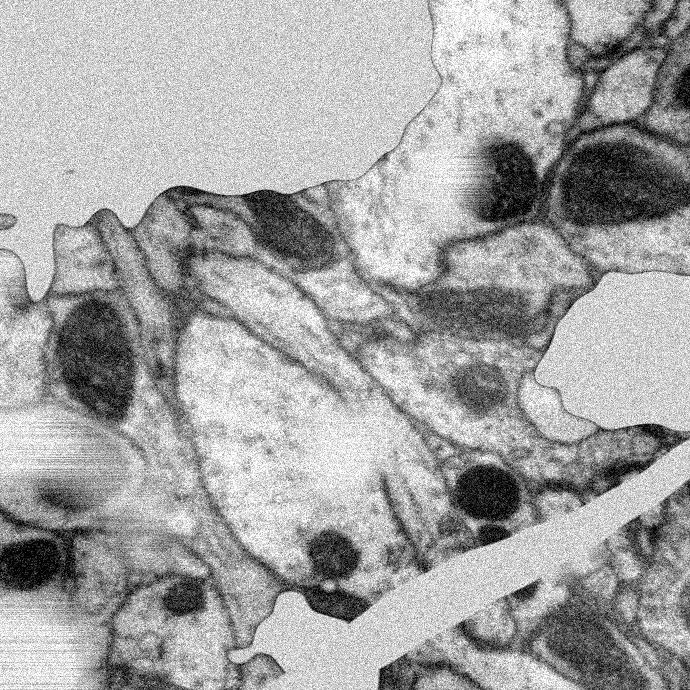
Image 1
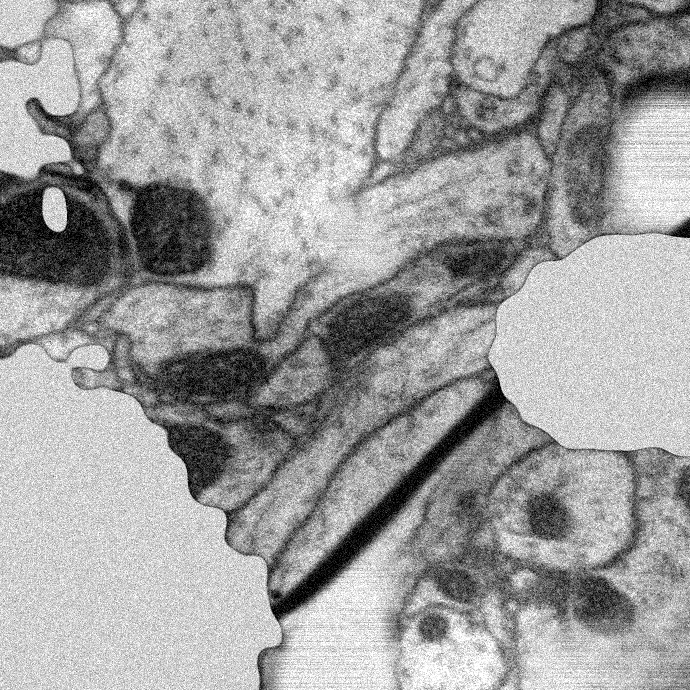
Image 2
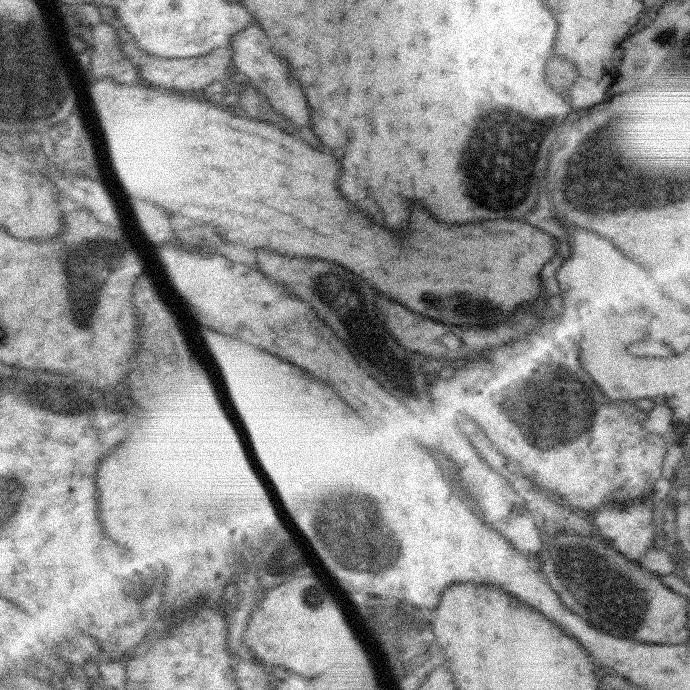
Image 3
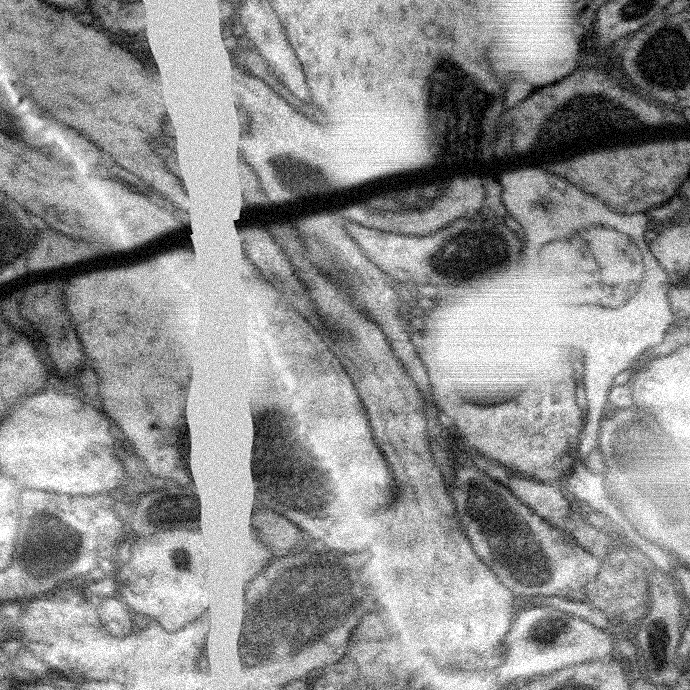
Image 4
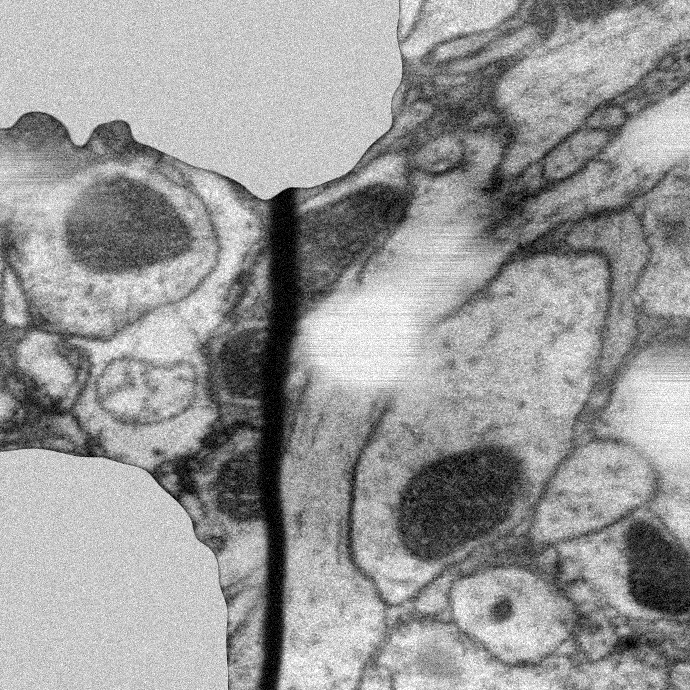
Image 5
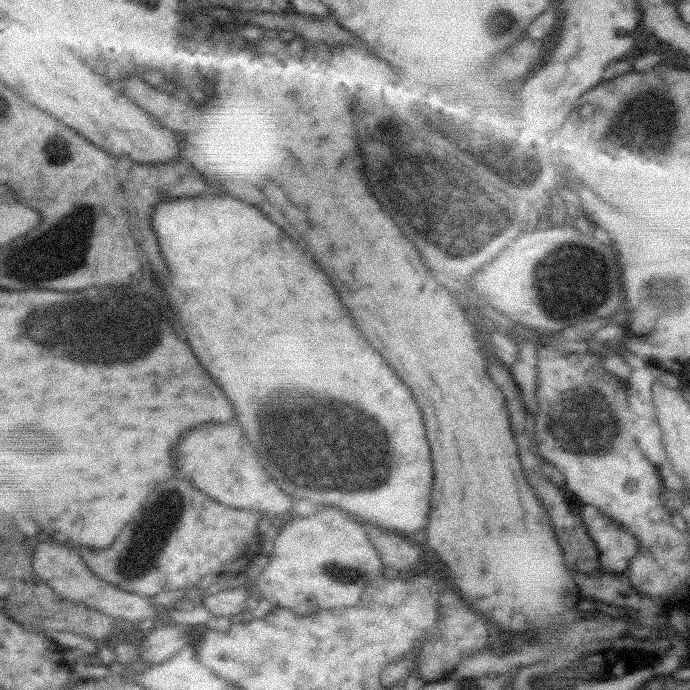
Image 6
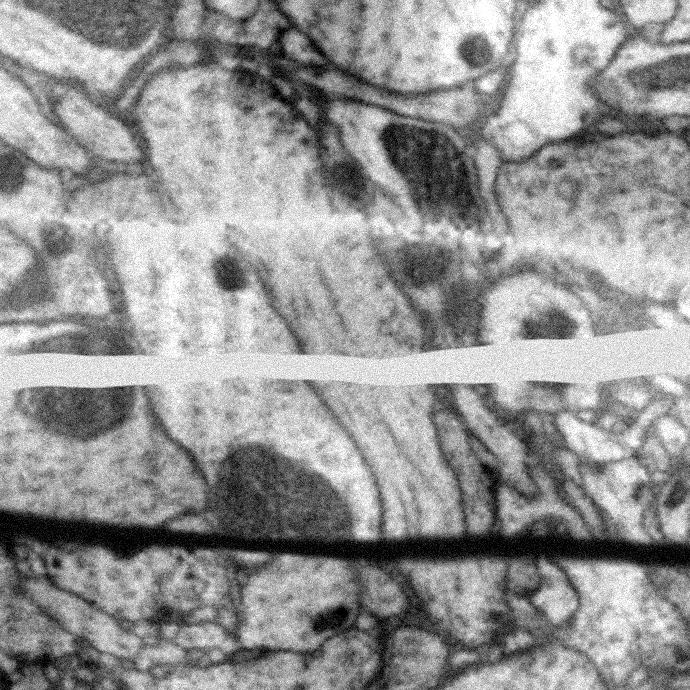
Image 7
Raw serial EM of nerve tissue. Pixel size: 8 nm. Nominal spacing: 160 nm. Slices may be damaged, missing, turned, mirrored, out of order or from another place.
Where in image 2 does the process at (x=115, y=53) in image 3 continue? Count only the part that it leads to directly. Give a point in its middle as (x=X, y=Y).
(x=555, y=105)

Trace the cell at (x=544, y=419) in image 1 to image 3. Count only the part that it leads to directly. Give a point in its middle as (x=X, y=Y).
(x=650, y=328)

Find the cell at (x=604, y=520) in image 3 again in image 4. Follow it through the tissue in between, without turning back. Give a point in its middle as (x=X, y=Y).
(x=547, y=501)

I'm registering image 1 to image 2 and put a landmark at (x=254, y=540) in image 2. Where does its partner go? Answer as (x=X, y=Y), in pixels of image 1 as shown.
(x=410, y=463)

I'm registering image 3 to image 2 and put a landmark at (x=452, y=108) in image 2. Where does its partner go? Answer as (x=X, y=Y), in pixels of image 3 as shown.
(x=217, y=66)

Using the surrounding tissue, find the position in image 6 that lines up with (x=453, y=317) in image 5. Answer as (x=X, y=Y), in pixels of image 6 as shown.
(x=302, y=272)

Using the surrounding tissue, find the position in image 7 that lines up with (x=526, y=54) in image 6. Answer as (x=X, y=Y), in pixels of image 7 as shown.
(x=497, y=102)

